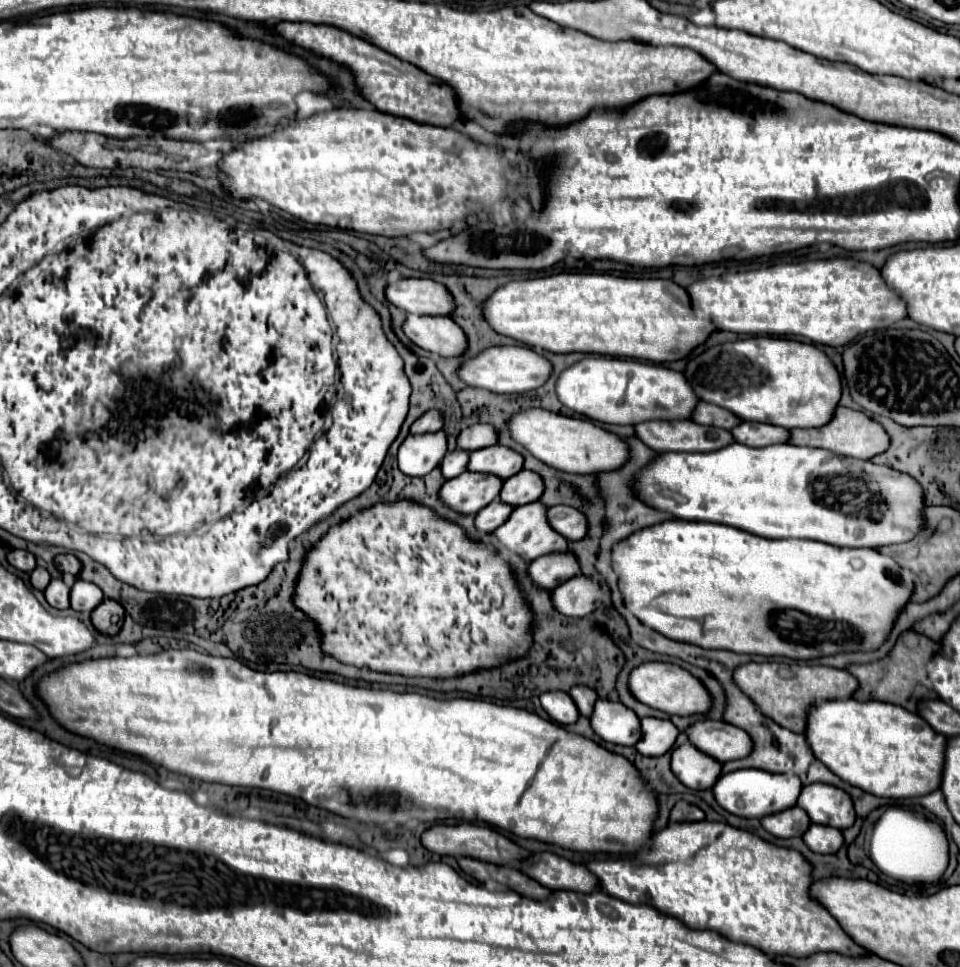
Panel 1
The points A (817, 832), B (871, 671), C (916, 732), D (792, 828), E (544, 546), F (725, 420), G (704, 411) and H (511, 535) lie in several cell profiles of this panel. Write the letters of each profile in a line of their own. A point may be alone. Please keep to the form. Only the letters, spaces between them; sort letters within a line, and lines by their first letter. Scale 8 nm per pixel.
A
B
C
D
E H
F G

